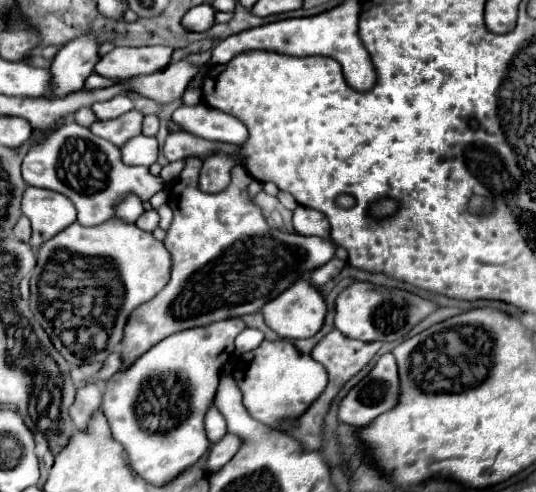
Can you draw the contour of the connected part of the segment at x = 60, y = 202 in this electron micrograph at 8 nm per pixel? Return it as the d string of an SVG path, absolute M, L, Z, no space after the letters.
M27 186L21 210L31 220L33 236L29 240L29 246L33 250L37 250L45 240L51 240L55 234L77 220L73 202L59 192L45 188Z

